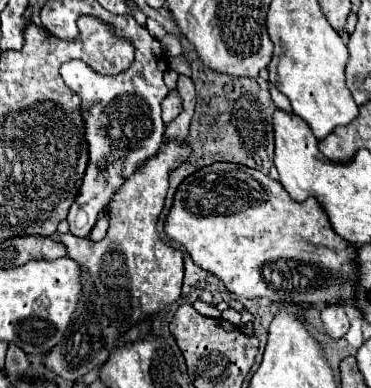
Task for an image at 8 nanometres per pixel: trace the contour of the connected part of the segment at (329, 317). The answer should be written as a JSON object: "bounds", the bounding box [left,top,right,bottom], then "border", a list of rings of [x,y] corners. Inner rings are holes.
{"bounds":[322,307,350,341],"border":[[[326,307],[322,309],[322,325],[324,325],[324,333],[332,339],[338,341],[346,335],[350,321],[346,317],[344,307]]]}

